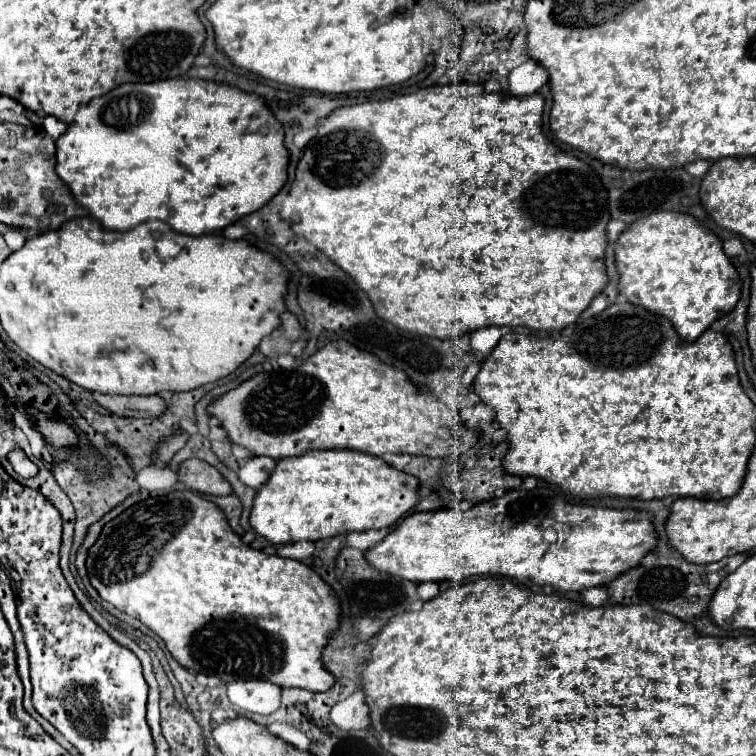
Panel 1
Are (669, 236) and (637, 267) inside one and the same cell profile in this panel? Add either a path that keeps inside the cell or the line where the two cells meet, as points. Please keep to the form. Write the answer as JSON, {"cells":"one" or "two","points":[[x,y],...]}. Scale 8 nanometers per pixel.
{"cells":"one","points":[[659,241],[649,258]]}

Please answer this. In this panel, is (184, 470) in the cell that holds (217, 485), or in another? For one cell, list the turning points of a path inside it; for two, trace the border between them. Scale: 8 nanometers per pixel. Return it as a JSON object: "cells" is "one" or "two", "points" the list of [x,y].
{"cells":"one","points":[[202,470]]}

